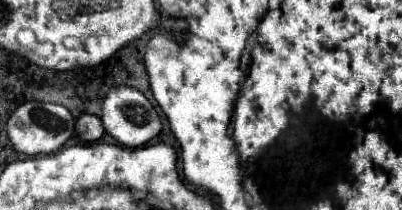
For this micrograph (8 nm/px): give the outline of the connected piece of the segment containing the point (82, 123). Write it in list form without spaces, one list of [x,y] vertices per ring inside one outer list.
[[[81,114],[77,118],[77,134],[81,140],[85,142],[97,142],[103,134],[105,134],[105,128],[103,128],[103,122],[99,116],[93,116],[93,114]]]

